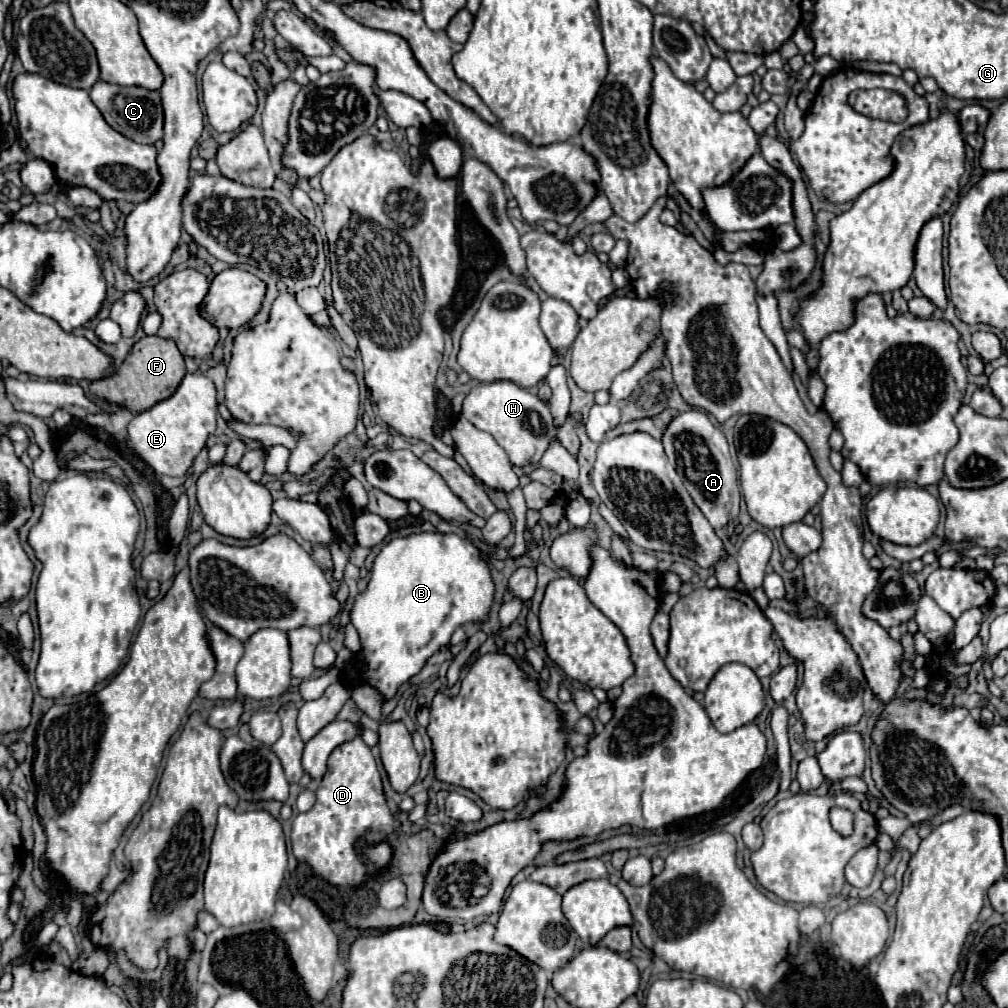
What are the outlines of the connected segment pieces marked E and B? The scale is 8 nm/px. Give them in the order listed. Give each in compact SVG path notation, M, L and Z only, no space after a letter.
M187 374L171 398L137 414L129 422L127 426L129 446L139 458L143 458L155 470L157 476L181 478L191 468L193 460L205 446L209 434L215 432L215 416L217 416L215 384L203 374Z
M423 532L411 534L405 538L393 538L383 546L379 556L375 558L371 580L367 590L357 594L351 608L351 624L359 632L361 650L355 658L345 666L339 674L343 686L369 684L379 690L383 702L391 700L399 686L411 680L421 672L425 662L439 652L443 646L449 646L451 634L463 626L465 622L483 620L493 602L493 580L487 564L481 560L479 550L467 540L455 534L439 534L439 532Z

